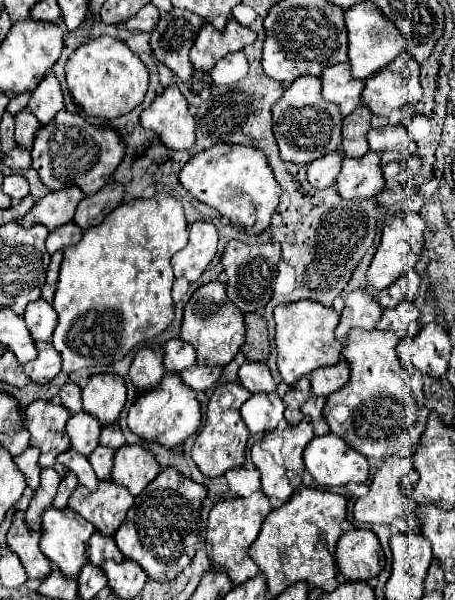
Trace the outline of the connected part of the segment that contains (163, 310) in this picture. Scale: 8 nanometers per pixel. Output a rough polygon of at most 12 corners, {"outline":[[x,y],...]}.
{"outline":[[168,193],[122,203],[64,249],[64,373],[172,323],[188,223]]}

